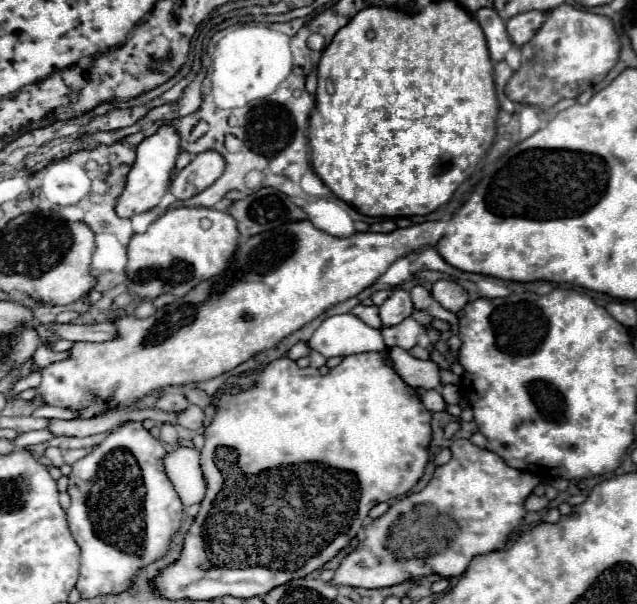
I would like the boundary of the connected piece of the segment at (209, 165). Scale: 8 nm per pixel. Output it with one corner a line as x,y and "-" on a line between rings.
217,152
197,154
189,166
185,166
171,182
169,192
177,200
189,200
191,196
209,188
225,170
225,160

